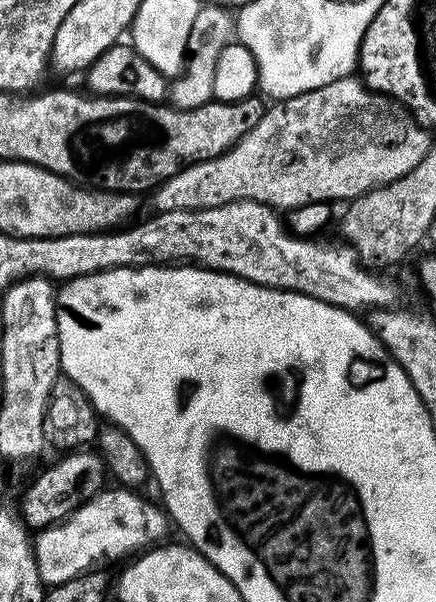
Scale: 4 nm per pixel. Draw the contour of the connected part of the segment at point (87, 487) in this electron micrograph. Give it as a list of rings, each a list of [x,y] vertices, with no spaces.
[[[71,450],[51,464],[23,492],[23,512],[21,519],[28,529],[42,530],[71,515],[84,500],[92,500],[98,492],[103,491],[105,481],[104,463],[98,451]]]

